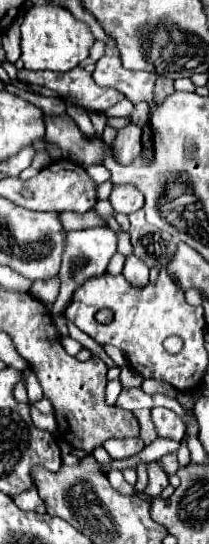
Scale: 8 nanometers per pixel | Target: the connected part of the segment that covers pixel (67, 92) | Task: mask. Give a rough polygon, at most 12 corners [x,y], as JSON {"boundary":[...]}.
{"boundary":[[83,67],[67,73],[19,69],[19,81],[43,85],[87,111],[123,99],[99,87]]}

